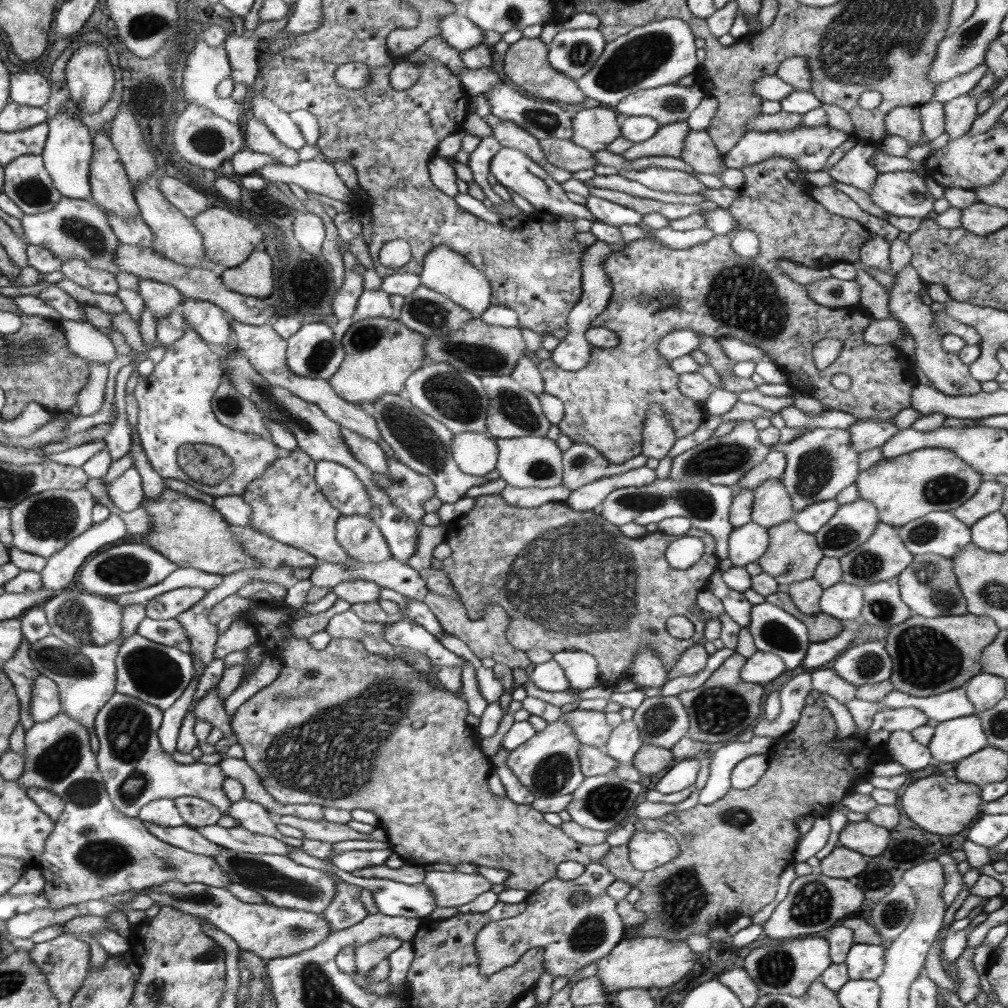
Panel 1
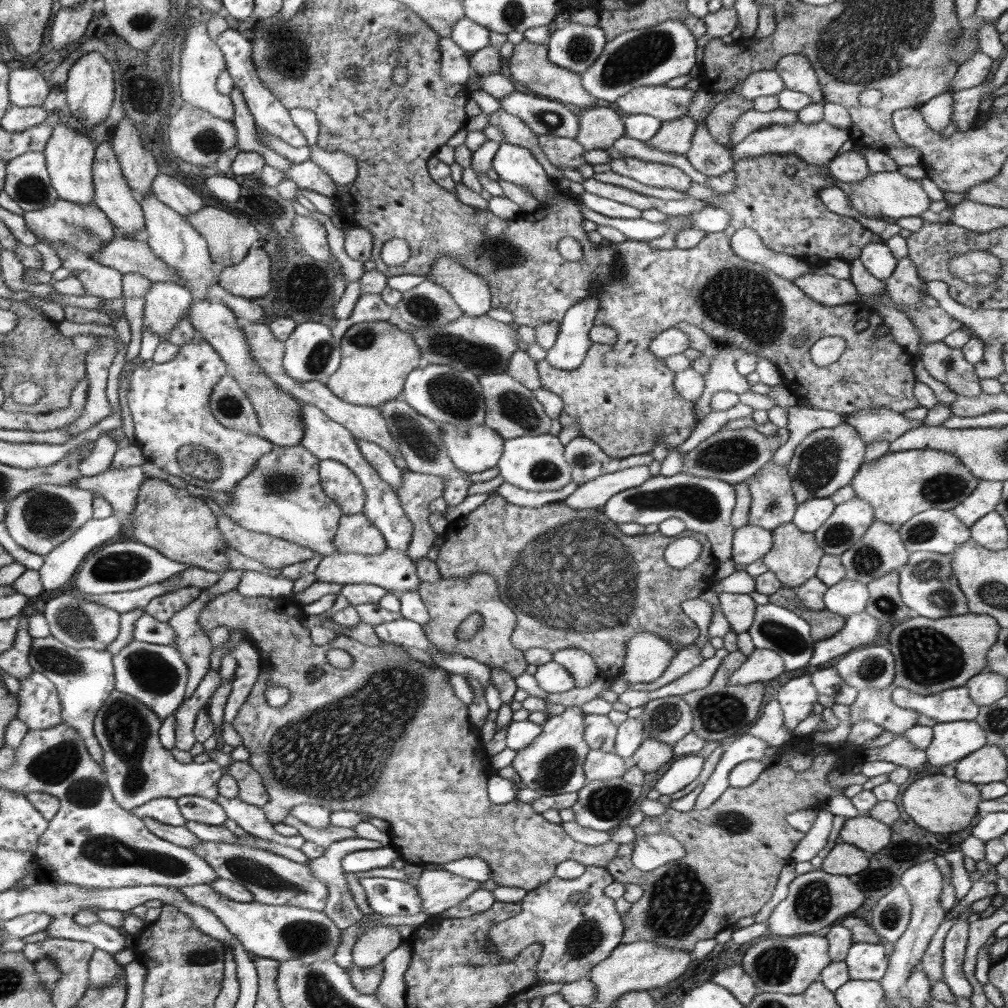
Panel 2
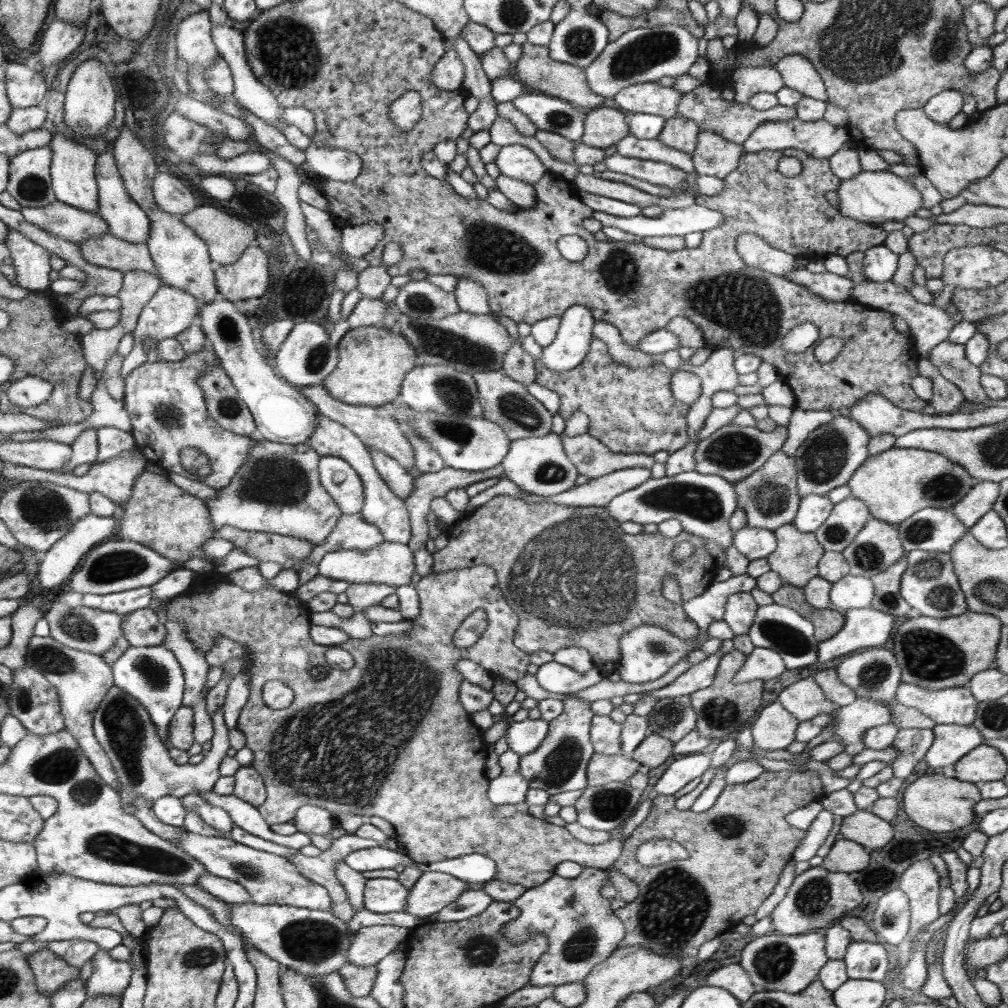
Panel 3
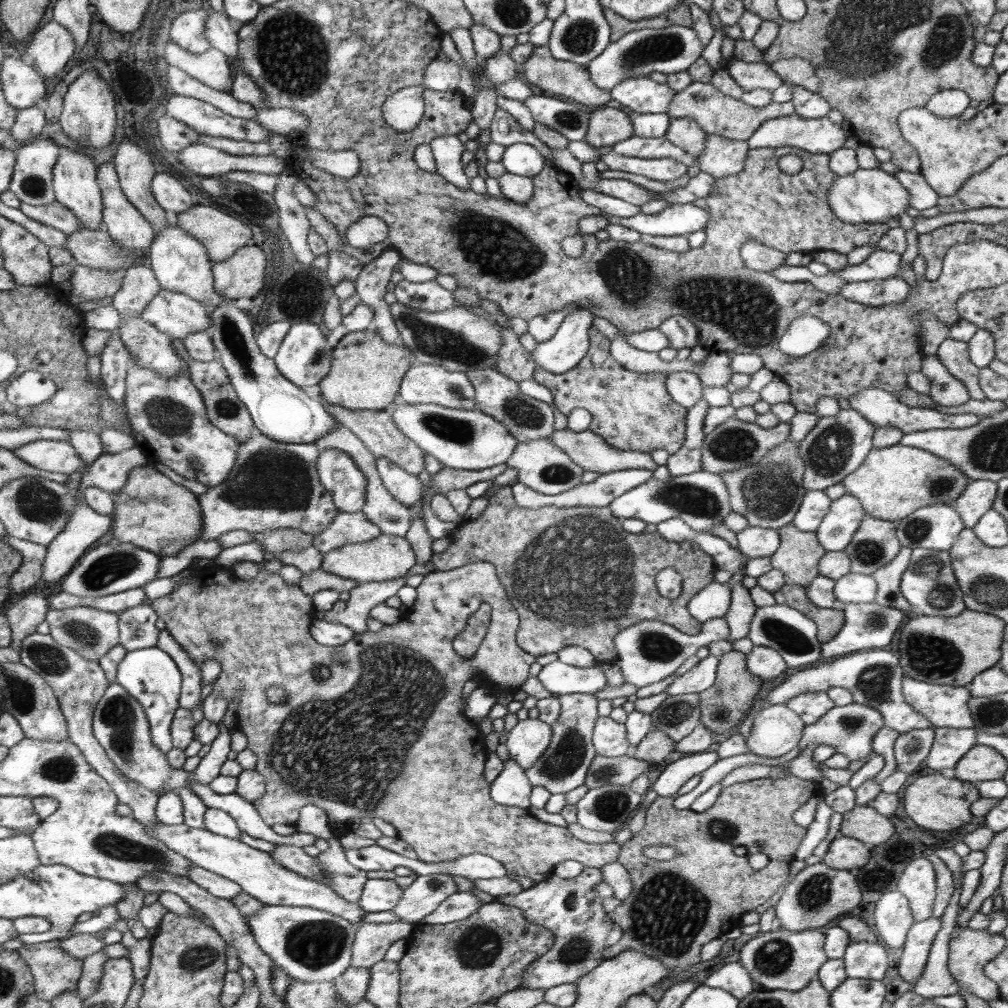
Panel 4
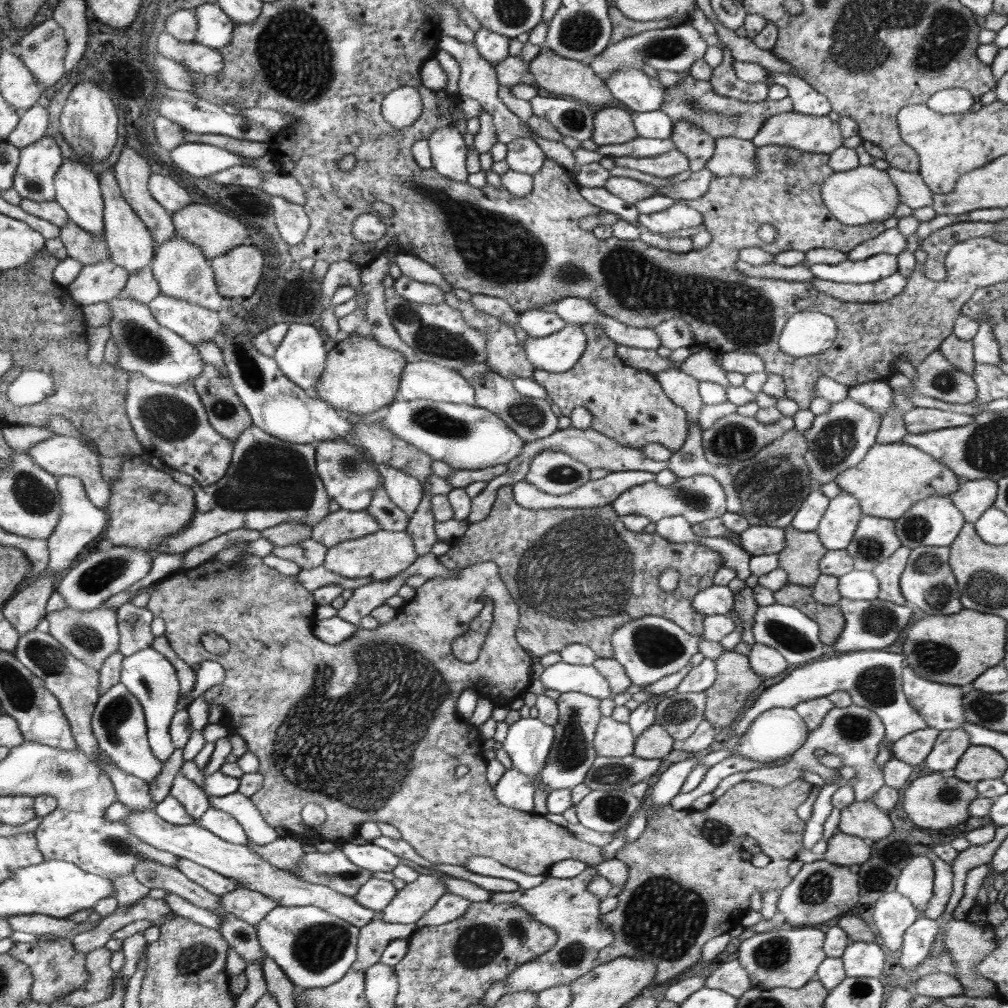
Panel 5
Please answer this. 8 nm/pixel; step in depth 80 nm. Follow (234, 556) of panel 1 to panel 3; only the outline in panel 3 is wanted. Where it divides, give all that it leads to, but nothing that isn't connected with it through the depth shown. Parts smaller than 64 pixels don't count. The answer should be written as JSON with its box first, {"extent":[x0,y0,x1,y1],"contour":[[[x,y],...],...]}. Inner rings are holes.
{"extent":[116,470,215,563],"contour":[[[145,470],[136,478],[132,494],[119,509],[116,519],[120,539],[138,542],[174,563],[206,558],[202,545],[215,537],[215,526],[205,501],[188,494],[168,477]]]}

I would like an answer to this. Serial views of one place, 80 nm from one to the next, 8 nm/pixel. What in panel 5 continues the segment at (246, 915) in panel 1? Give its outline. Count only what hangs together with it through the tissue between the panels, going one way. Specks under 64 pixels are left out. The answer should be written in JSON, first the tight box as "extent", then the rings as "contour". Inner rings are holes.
{"extent":[258,906,360,989],"contour":[[[278,906],[258,924],[261,950],[300,989],[322,988],[340,980],[354,965],[360,929],[316,906]]]}

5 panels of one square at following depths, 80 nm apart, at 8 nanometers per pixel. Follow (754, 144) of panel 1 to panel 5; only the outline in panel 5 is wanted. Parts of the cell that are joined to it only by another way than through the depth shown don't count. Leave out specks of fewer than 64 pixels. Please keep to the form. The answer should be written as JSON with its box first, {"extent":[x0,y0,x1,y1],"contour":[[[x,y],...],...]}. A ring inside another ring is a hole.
{"extent":[751,110,843,154],"contour":[[[792,110],[767,118],[751,141],[757,147],[778,144],[780,146],[791,146],[792,148],[798,148],[798,150],[806,152],[830,154],[836,148],[842,146],[843,139],[838,122],[830,120],[828,115],[812,116]]]}

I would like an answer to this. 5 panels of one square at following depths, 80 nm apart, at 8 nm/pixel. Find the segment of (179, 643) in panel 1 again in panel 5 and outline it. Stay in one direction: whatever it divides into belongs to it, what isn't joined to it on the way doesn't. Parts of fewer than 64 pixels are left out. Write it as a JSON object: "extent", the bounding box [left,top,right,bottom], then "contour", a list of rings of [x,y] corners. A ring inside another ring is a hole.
{"extent":[116,602,155,657],"contour":[[[131,602],[116,609],[119,628],[119,646],[124,657],[148,648],[155,639],[150,624],[153,614],[146,607],[135,606]]]}

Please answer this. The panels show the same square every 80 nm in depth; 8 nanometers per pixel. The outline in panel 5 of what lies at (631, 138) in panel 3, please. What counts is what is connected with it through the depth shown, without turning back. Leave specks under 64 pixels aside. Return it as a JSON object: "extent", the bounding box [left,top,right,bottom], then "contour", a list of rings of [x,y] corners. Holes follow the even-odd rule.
{"extent":[598,137,675,158],"contour":[[[636,137],[633,141],[624,144],[609,144],[598,147],[598,152],[603,157],[648,158],[674,150],[675,144],[670,139]]]}

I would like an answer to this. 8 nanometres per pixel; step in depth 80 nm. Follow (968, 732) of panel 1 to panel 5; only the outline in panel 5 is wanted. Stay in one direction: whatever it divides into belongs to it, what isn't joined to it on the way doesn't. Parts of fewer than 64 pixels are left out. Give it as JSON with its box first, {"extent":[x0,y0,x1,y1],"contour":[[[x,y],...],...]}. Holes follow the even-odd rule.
{"extent":[925,729,970,773],"contour":[[[964,729],[941,730],[930,754],[925,758],[926,766],[936,773],[952,770],[970,745]]]}

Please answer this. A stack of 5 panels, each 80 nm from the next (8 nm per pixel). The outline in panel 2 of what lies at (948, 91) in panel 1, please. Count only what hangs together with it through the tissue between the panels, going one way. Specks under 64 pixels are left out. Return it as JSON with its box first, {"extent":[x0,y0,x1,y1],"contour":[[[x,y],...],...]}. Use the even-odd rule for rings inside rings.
{"extent":[949,50,992,93],"contour":[[[976,50],[976,53],[970,55],[963,68],[960,68],[959,74],[951,78],[951,87],[949,92],[955,93],[958,90],[972,88],[974,84],[984,81],[992,68],[992,58],[982,53],[982,50]]]}

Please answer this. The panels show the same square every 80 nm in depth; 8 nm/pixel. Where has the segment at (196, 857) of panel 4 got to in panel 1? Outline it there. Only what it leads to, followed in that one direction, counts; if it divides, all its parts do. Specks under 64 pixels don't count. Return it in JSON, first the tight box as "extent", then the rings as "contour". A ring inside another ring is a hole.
{"extent":[212,848,336,915],"contour":[[[223,848],[220,854],[212,856],[228,875],[230,882],[240,883],[260,894],[267,904],[292,910],[304,910],[322,915],[336,893],[336,883],[321,870],[302,866],[288,856],[278,854],[241,853]]]}

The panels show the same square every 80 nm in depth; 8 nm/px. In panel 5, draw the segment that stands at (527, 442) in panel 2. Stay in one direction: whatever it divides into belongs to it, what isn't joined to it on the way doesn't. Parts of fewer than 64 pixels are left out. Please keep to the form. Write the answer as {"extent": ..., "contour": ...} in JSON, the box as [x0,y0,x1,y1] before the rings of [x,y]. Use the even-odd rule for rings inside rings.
{"extent":[525,450,592,494],"contour":[[[542,450],[531,459],[525,480],[546,494],[568,494],[590,482],[592,470],[564,452]]]}

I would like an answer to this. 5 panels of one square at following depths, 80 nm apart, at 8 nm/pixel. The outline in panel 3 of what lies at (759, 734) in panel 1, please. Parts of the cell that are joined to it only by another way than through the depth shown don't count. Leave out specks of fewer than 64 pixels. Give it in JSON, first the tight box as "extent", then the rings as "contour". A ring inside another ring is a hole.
{"extent":[777,677,836,721],"contour":[[[810,677],[784,688],[777,701],[800,721],[810,720],[820,712],[832,713],[836,710],[834,702],[825,697],[820,686]]]}

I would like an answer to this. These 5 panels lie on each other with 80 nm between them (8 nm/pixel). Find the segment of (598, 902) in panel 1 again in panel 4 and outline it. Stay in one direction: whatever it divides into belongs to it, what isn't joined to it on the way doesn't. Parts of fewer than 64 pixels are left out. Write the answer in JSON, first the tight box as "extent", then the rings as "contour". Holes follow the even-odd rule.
{"extent":[494,867,622,991],"contour":[[[584,867],[576,878],[564,879],[552,874],[528,890],[517,889],[508,896],[494,900],[522,910],[528,924],[544,927],[554,933],[551,950],[523,972],[522,988],[545,991],[559,984],[576,984],[603,962],[602,954],[607,947],[618,943],[622,930],[618,924],[610,922],[602,906],[603,899],[595,890],[602,882],[600,869]]]}

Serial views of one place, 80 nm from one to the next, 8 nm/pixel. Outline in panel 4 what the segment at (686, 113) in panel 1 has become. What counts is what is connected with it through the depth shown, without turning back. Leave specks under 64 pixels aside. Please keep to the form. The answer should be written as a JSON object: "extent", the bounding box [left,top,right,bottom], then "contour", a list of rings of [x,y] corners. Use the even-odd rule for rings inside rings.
{"extent":[611,76,675,114],"contour":[[[649,76],[627,78],[611,90],[611,98],[640,114],[666,114],[675,92]]]}

